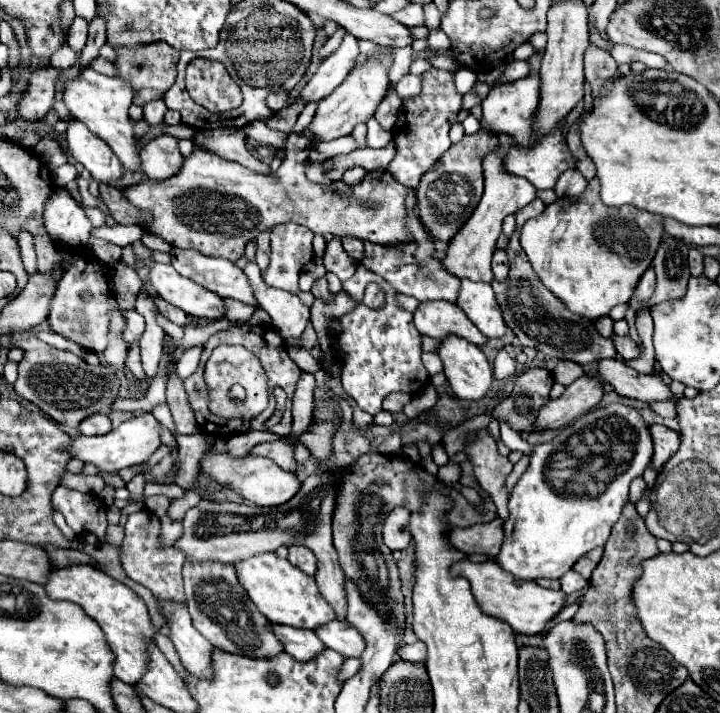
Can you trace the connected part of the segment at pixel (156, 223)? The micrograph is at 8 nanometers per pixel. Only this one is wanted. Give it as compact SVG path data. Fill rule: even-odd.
M289 135L289 155L281 167L273 171L273 177L265 177L237 165L237 161L223 159L195 145L193 153L183 159L179 173L165 181L141 181L131 185L123 189L123 197L139 211L151 215L151 221L141 225L147 233L163 237L175 247L195 249L233 263L243 257L249 241L279 223L299 223L313 233L353 235L387 245L411 239L405 229L407 187L397 183L387 171L371 171L365 181L355 187L335 181L333 191L325 191L305 177L303 161L307 159L309 147L311 143L301 135Z

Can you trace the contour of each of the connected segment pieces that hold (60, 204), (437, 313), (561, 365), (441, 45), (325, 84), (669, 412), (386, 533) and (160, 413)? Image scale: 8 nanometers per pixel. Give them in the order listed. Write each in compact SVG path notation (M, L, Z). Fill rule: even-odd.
M55 187L49 195L49 201L45 203L43 221L53 241L59 241L63 247L87 247L91 221L87 219L85 211L77 205L77 201L69 197L69 191L65 187Z
M423 301L413 313L413 323L421 335L429 335L433 339L443 339L453 333L475 345L485 345L487 339L481 331L469 321L469 317L449 301Z
M557 361L555 369L553 369L553 379L561 385L571 385L581 375L587 375L585 369L577 363L571 363L571 361Z
M437 29L437 31L429 31L429 35L427 35L427 47L431 49L431 51L439 51L439 49L447 49L449 45L451 45L451 41L449 41L449 37L443 33L443 29Z
M346 33L337 51L329 55L325 61L321 61L317 73L311 77L311 81L305 85L299 97L307 101L321 101L323 97L327 97L337 85L343 83L358 55L359 40Z
M653 401L649 403L651 411L655 411L661 417L675 417L675 403L673 401Z
M397 507L385 519L385 525L383 525L383 541L385 541L385 545L391 551L395 551L395 549L407 549L409 547L409 543L411 543L409 515L411 513L405 507Z
M166 403L155 407L152 414L159 423L167 425L167 427L169 427L169 431L173 433L173 421L171 421L171 413Z

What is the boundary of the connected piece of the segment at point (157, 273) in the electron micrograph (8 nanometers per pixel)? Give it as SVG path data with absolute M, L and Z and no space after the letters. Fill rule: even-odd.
M153 263L149 269L149 285L159 297L193 317L219 319L223 313L223 299L217 293L181 277L171 265Z

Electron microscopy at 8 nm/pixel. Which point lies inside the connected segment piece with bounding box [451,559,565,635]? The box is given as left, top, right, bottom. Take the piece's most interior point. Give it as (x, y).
(526, 606)

